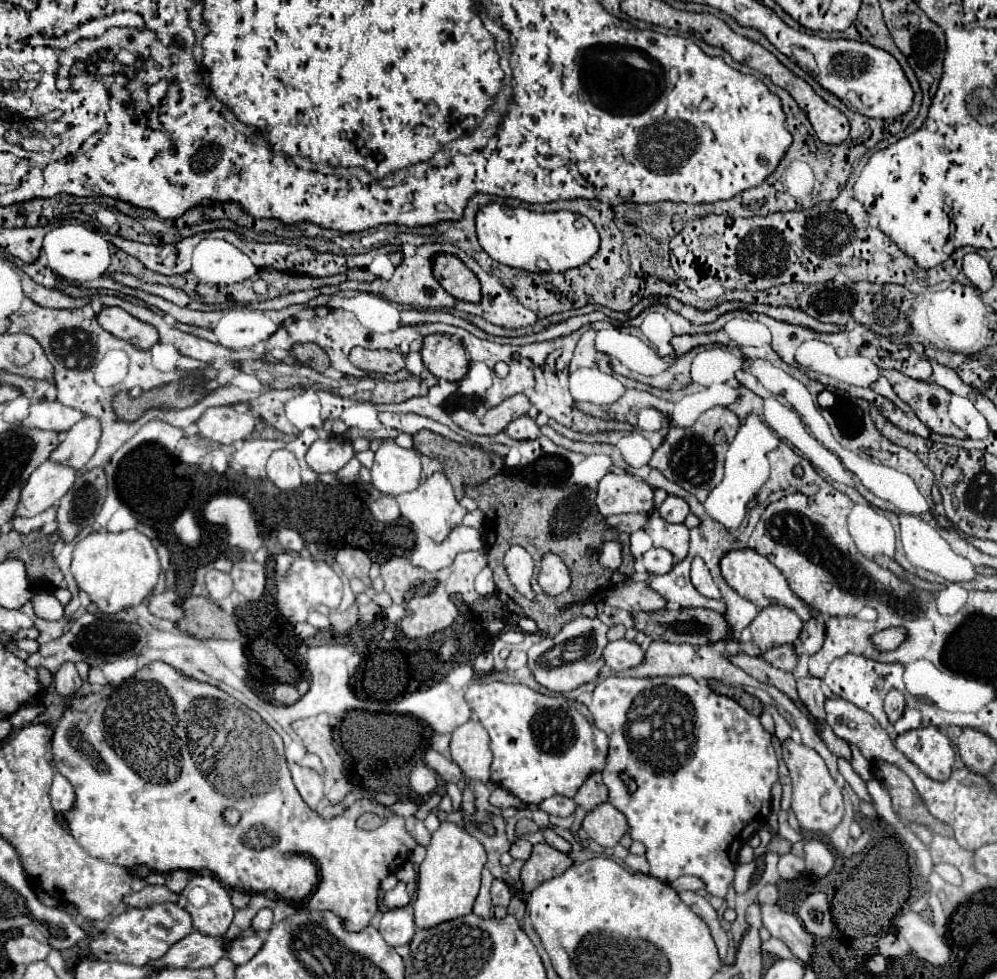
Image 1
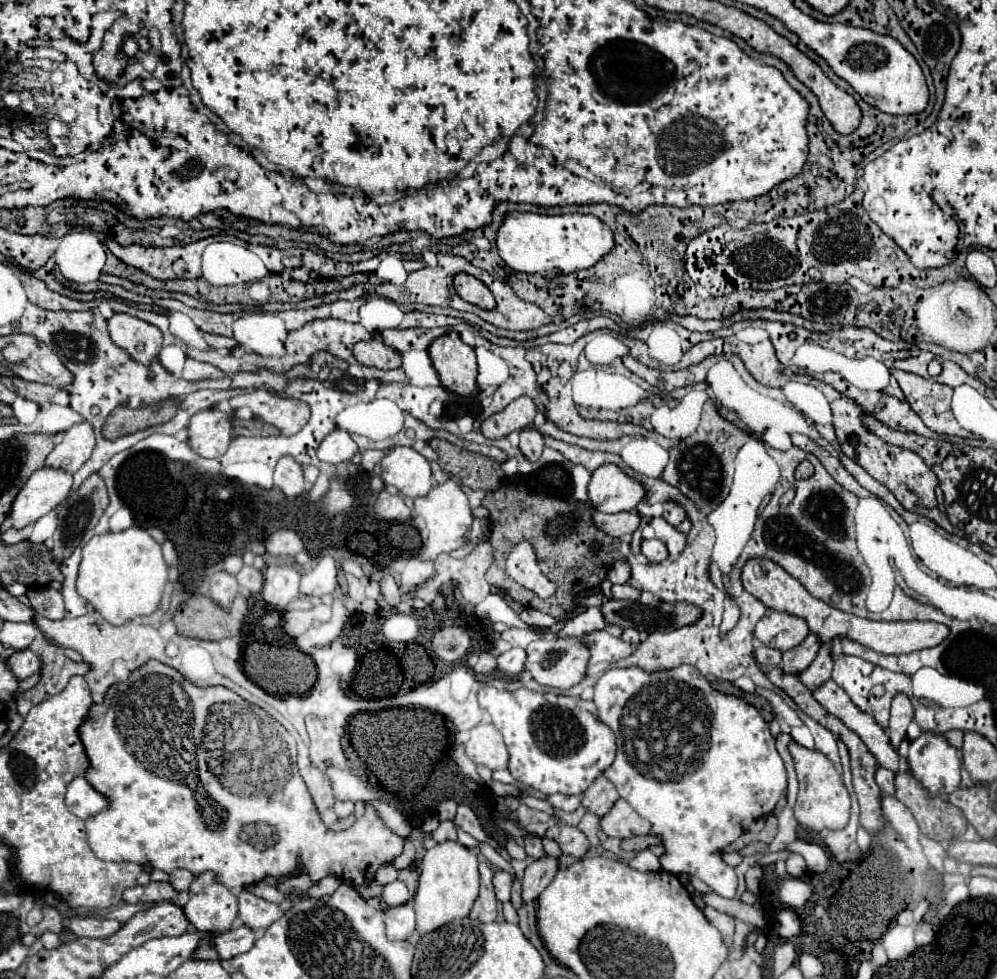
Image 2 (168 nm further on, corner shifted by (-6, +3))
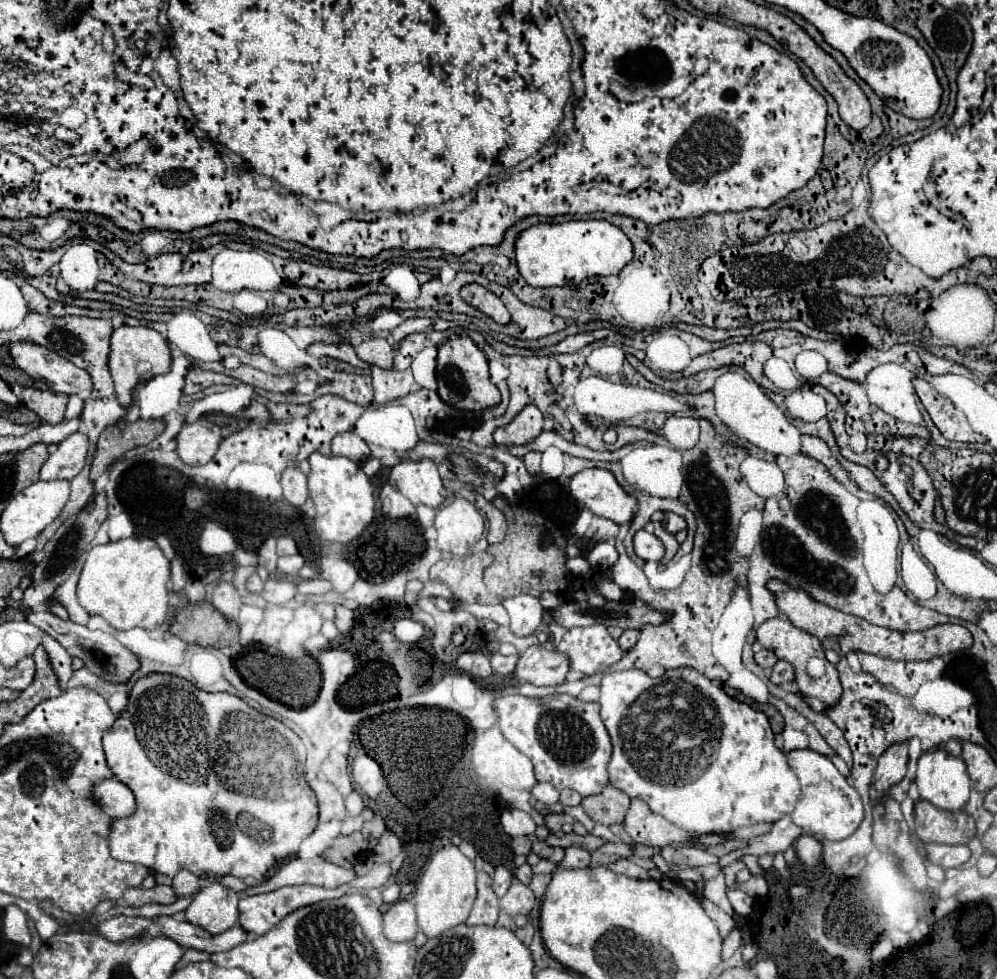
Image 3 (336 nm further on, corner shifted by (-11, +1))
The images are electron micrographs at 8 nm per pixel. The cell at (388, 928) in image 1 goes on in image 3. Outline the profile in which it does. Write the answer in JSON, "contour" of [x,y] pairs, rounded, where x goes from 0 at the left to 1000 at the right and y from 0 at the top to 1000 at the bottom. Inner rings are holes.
{"contour":[[[400,919],[386,932],[386,956],[394,962],[414,960],[418,954],[416,923],[412,919]]]}

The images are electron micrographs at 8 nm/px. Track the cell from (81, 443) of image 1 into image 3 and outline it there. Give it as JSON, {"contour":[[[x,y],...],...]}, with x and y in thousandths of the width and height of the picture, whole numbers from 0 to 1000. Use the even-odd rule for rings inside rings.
{"contour":[[[83,441],[67,445],[41,478],[41,490],[73,490],[85,476],[89,447]]]}

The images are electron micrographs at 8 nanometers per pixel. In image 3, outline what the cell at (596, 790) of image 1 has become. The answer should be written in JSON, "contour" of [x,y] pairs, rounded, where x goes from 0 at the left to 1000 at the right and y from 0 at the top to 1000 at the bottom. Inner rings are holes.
{"contour":[[[609,801],[605,805],[605,809],[585,815],[583,823],[587,825],[589,834],[593,834],[597,840],[609,844],[609,840],[613,840],[613,842],[625,840],[627,829],[631,825],[631,819],[633,817],[631,817],[631,813],[627,809],[623,809],[617,803]]]}

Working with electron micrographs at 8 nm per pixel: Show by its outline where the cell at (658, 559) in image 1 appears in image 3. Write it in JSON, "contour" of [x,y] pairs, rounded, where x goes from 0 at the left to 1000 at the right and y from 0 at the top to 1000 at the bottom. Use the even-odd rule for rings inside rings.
{"contour":[[[641,541],[637,545],[637,566],[645,572],[659,572],[661,574],[667,566],[665,554],[661,554],[661,550],[657,550],[657,545]]]}

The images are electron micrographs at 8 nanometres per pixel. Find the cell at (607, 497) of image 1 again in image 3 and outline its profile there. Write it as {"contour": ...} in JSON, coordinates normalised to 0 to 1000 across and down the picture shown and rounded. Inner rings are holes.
{"contour":[[[591,478],[577,484],[571,501],[599,527],[611,529],[619,535],[629,535],[639,521],[639,509],[629,505],[617,486],[605,478]]]}

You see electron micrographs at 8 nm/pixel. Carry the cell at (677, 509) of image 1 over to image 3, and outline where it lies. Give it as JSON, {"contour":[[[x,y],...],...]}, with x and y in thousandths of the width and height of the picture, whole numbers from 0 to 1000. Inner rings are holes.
{"contour":[[[667,523],[667,529],[665,529],[665,539],[673,545],[679,545],[681,541],[685,541],[689,535],[687,535],[687,529],[675,525],[675,523]]]}

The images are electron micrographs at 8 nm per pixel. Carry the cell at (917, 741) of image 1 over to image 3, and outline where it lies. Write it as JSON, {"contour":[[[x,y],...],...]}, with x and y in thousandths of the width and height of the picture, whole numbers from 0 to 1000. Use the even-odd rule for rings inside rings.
{"contour":[[[934,764],[934,766],[924,770],[924,774],[920,778],[918,799],[920,799],[920,805],[922,805],[922,813],[926,817],[930,817],[930,819],[934,819],[940,825],[946,825],[950,829],[964,827],[968,823],[968,819],[972,817],[974,797],[972,797],[972,791],[970,791],[970,782],[968,782],[966,774],[952,770],[948,764]]]}

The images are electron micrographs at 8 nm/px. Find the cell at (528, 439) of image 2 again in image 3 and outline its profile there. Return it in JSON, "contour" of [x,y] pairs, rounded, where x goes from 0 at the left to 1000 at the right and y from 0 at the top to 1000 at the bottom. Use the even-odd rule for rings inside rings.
{"contour":[[[537,460],[529,462],[525,466],[525,472],[527,472],[527,478],[531,480],[531,484],[541,484],[541,480],[543,480],[543,462],[537,462]]]}

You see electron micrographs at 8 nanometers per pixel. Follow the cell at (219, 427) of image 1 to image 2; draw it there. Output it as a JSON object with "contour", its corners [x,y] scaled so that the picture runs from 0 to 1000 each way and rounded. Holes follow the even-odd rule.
{"contour":[[[203,419],[191,427],[189,454],[203,468],[217,468],[227,462],[233,449],[231,423],[219,419]]]}

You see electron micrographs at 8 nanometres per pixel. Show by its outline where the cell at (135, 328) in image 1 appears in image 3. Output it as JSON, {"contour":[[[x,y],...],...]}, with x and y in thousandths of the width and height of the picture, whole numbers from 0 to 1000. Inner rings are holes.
{"contour":[[[123,331],[121,335],[117,335],[111,343],[111,362],[109,362],[109,378],[115,390],[115,398],[117,398],[117,407],[121,413],[129,415],[131,413],[131,398],[135,396],[137,390],[141,390],[141,386],[153,386],[157,382],[168,382],[172,374],[172,360],[170,353],[165,349],[165,345],[147,333],[127,333]]]}

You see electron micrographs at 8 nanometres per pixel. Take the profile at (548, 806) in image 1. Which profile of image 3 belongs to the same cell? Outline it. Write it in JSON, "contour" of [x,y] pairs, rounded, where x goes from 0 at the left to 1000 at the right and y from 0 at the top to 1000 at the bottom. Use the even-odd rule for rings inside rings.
{"contour":[[[563,807],[563,815],[561,815],[561,819],[565,821],[565,823],[581,823],[583,821],[583,811],[579,811],[577,807]]]}

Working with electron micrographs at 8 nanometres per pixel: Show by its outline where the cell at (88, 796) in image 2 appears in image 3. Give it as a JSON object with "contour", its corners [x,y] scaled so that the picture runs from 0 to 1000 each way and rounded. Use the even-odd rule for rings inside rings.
{"contour":[[[115,795],[95,801],[95,807],[91,807],[91,815],[99,819],[99,825],[109,836],[127,836],[135,829],[133,809]]]}

